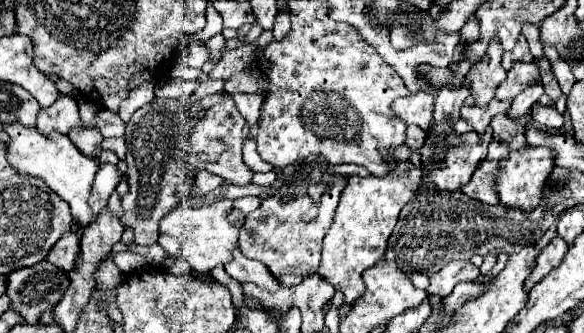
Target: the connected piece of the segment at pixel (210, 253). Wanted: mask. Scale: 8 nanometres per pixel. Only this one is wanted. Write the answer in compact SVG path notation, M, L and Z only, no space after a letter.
M220 200L202 208L178 206L160 220L160 232L176 236L182 242L182 256L198 272L212 272L216 266L224 266L232 260L232 250L238 248L238 234L244 224L244 214L234 208L232 200Z

